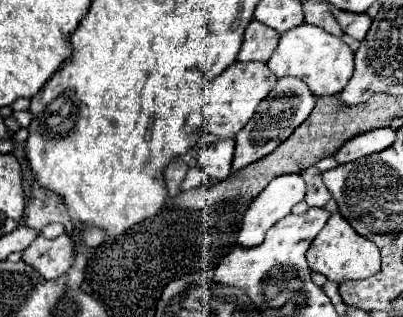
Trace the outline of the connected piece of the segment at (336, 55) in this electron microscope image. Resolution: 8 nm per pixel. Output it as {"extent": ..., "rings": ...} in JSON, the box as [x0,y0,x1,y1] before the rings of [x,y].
{"extent":[266,23,354,97],"rings":[[[304,23],[300,27],[286,31],[280,37],[278,49],[274,51],[274,55],[266,65],[278,77],[292,75],[302,79],[316,97],[324,97],[324,95],[338,95],[346,87],[354,71],[354,53],[340,37],[334,37],[320,27]]]}

